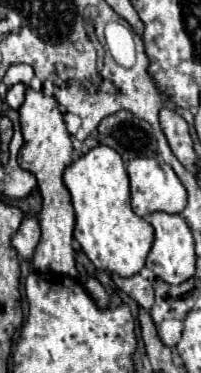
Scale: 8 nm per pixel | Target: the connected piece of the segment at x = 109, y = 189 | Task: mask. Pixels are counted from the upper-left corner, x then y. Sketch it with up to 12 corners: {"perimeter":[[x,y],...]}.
{"perimeter":[[120,155],[66,169],[74,239],[96,269],[140,273],[154,229],[130,207]]}

